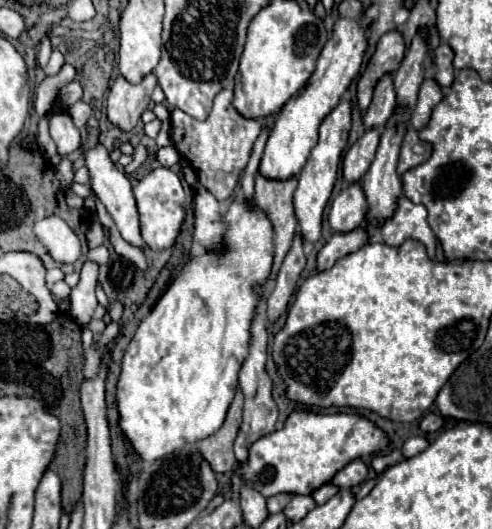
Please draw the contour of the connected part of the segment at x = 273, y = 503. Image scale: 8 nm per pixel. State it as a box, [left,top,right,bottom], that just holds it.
[266,493,292,513]

